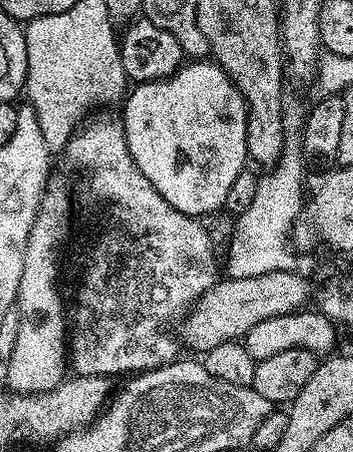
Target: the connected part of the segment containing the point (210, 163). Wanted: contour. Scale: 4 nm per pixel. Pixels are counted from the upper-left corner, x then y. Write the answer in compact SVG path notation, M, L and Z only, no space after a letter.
M193 59L162 81L143 81L134 84L124 98L125 138L131 159L147 175L151 187L188 217L204 218L204 213L220 210L227 199L231 183L247 165L247 119L249 112L243 95L221 66L209 59Z

